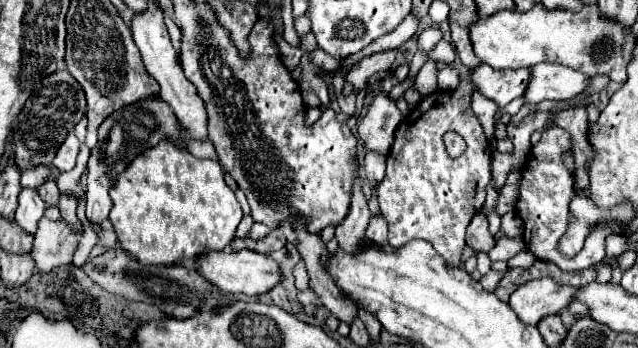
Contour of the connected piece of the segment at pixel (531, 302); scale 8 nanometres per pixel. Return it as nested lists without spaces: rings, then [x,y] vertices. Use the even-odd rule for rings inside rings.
[[[539,278],[519,286],[509,300],[509,306],[515,310],[523,324],[537,326],[549,314],[559,314],[563,308],[575,300],[577,288],[557,284],[551,278]]]

